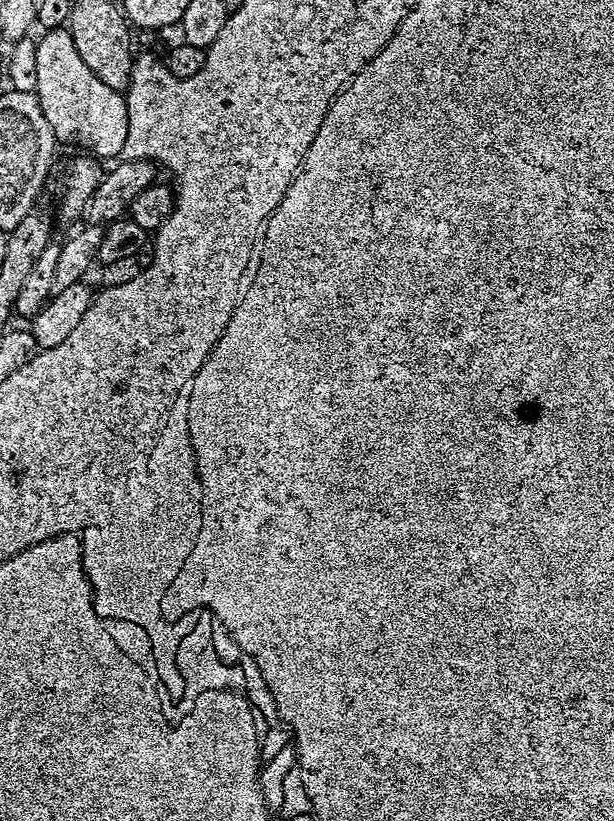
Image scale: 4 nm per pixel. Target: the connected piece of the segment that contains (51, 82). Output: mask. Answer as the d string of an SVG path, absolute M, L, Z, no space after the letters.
M65 27L45 31L37 39L35 96L59 143L74 144L99 159L117 159L124 151L129 129L125 95L112 90L94 75L80 57Z

